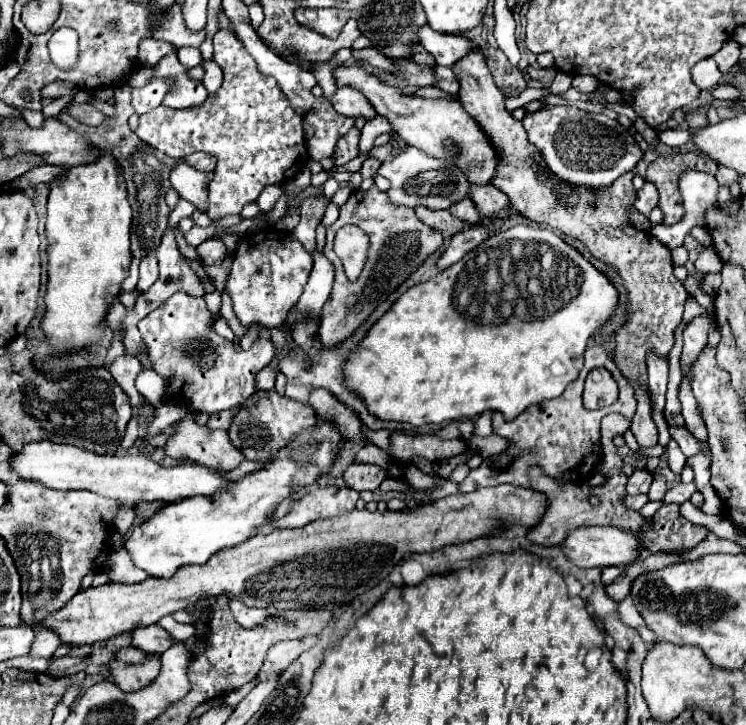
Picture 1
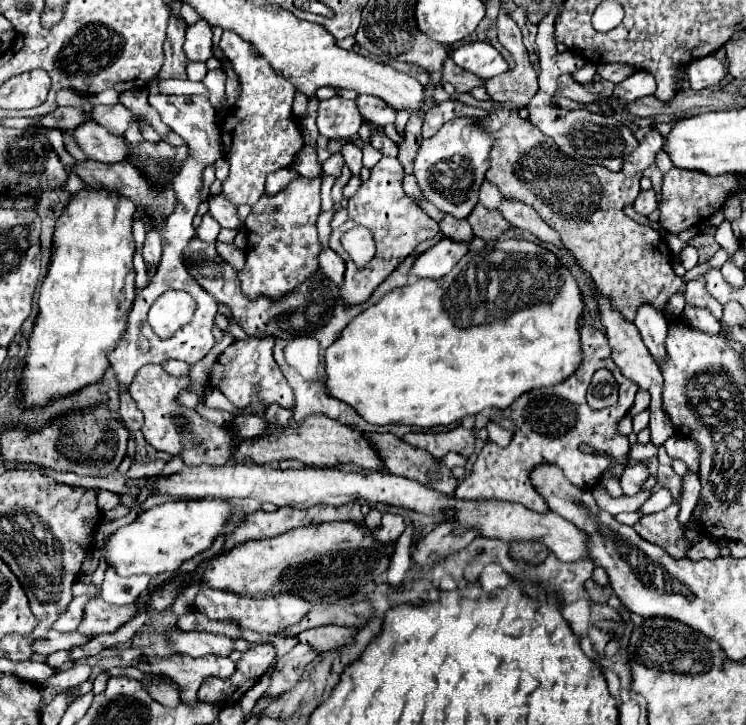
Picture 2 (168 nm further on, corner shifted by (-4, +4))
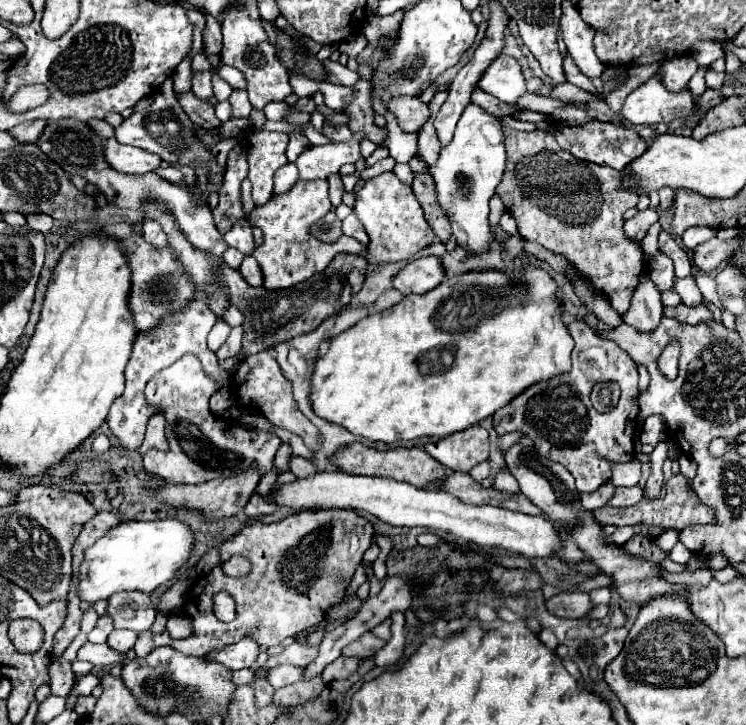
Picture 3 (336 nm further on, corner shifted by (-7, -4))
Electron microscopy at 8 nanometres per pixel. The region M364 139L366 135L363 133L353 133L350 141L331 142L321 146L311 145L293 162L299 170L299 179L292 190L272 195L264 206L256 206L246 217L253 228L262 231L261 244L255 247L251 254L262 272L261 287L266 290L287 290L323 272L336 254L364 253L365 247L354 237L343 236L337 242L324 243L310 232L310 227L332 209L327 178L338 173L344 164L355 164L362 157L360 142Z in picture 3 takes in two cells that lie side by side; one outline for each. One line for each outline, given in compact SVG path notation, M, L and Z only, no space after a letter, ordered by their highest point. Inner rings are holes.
M353 133L350 141L311 145L293 162L299 170L299 179L327 179L331 174L338 173L344 164L355 164L362 157L360 142L364 139L366 135L363 133Z
M298 179L292 190L272 198L264 206L256 206L246 217L253 228L262 231L260 246L255 247L254 259L263 276L261 287L266 290L287 290L323 272L330 261L339 253L364 253L365 247L354 237L341 237L337 242L324 243L315 238L310 227L331 211L327 179L305 181Z

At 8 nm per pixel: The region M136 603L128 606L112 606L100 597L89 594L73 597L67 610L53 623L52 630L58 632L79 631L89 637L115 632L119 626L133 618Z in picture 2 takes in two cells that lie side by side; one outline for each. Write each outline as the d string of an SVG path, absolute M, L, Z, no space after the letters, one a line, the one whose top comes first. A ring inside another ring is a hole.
M89 594L73 597L73 601L69 603L67 610L60 614L59 619L53 623L52 630L63 633L78 631L78 627L83 621L85 606L93 597Z
M93 597L86 604L83 621L78 627L81 634L89 637L115 632L119 626L133 618L137 612L136 603L128 606L112 606L100 597Z

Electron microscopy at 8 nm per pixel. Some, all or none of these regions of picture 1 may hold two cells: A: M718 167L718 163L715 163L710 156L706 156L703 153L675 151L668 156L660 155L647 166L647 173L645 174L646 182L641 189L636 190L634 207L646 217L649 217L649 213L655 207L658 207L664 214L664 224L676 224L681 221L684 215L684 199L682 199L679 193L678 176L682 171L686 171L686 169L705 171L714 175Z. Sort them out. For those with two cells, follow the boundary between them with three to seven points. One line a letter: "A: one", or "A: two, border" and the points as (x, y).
A: two, border (646, 181), (652, 182), (658, 191), (658, 206)

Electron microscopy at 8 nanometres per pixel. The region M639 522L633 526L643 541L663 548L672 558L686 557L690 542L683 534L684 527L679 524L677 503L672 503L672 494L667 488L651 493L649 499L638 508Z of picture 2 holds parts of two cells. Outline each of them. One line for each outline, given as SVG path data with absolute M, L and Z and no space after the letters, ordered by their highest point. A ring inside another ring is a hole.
M661 488L658 492L651 493L649 499L638 508L637 512L641 514L640 516L648 516L655 512L660 512L664 510L667 506L672 504L672 494L667 488Z
M672 503L660 512L641 517L633 529L643 541L663 548L672 558L686 557L691 545L683 534L684 527L679 524L678 512L678 504Z

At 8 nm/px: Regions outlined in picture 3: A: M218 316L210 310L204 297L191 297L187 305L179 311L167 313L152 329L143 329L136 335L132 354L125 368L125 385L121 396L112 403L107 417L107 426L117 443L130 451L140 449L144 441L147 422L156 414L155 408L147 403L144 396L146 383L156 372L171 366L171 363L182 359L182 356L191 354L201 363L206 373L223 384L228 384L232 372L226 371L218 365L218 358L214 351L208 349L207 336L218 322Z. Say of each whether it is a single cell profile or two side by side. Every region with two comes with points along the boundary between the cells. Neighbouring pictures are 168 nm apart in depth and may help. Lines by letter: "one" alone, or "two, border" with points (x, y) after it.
A: one

